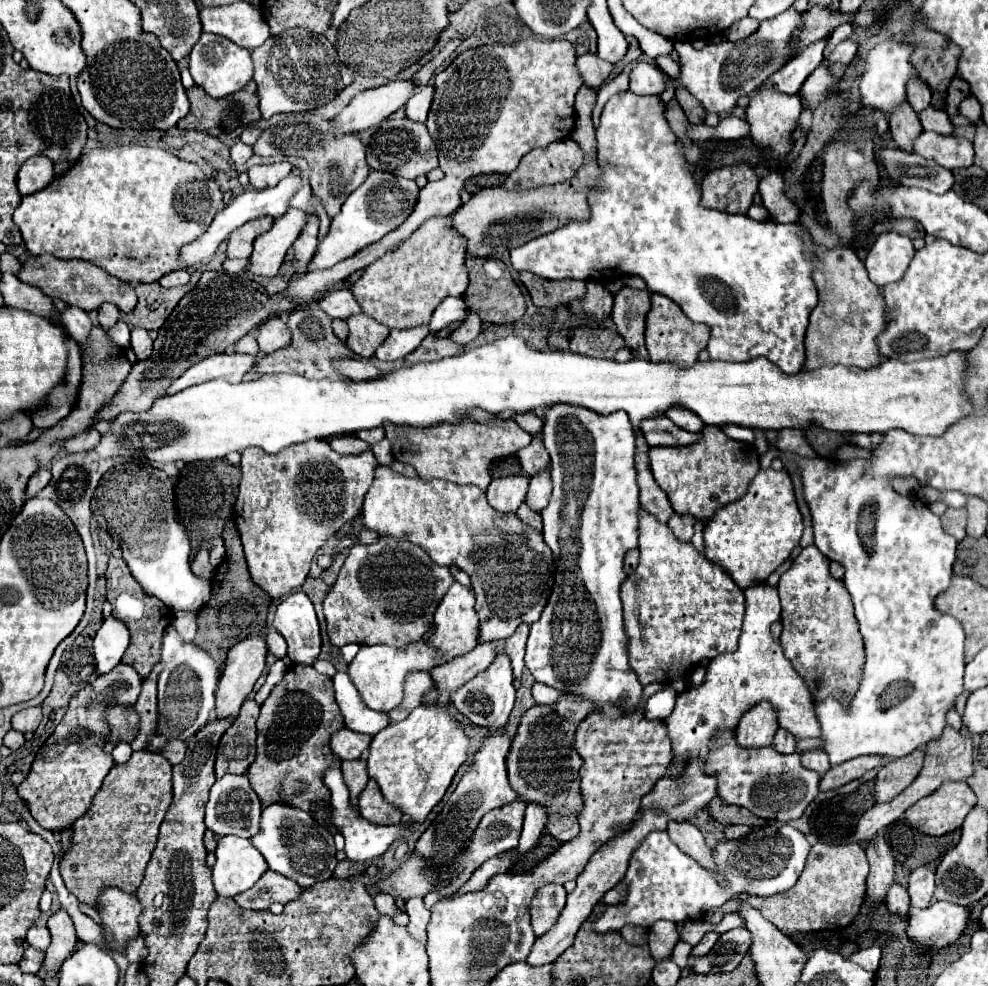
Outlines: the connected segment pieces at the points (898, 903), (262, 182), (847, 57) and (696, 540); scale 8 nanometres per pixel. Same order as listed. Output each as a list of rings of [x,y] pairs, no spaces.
[[[892,883],[888,893],[886,893],[886,905],[892,913],[896,915],[908,915],[908,909],[910,909],[910,897],[908,897],[908,891],[900,885],[900,883]]]
[[[282,161],[282,163],[272,163],[272,165],[254,165],[248,169],[250,175],[250,185],[254,189],[268,189],[278,185],[288,173],[292,171],[292,165]]]
[[[842,41],[838,43],[838,47],[828,55],[830,61],[840,61],[844,65],[850,65],[852,59],[856,57],[856,49],[858,49],[858,43],[852,43],[852,41]]]
[[[696,521],[696,525],[694,525],[694,537],[690,539],[690,543],[694,545],[694,549],[700,555],[706,555],[704,553],[704,523],[702,521]]]

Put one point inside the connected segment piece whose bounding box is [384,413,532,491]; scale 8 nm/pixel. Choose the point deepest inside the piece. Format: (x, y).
(462, 453)

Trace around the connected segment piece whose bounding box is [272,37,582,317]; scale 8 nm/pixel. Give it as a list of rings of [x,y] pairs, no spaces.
[[[528,37],[512,45],[482,45],[458,55],[434,77],[434,101],[426,121],[438,149],[440,169],[446,173],[444,179],[426,183],[426,187],[420,189],[416,209],[400,229],[394,229],[388,237],[360,249],[354,257],[336,263],[332,269],[310,271],[292,281],[284,291],[284,297],[292,299],[294,307],[278,311],[272,317],[288,317],[298,309],[312,307],[318,295],[328,293],[334,285],[396,249],[396,245],[418,229],[422,221],[436,215],[452,215],[462,205],[458,189],[468,177],[480,173],[510,175],[520,159],[532,149],[570,137],[574,125],[574,95],[582,87],[574,61],[576,51],[570,41],[546,41],[538,37]]]

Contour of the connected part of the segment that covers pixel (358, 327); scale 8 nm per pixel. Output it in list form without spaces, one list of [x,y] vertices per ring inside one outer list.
[[[352,315],[346,319],[348,323],[348,339],[346,339],[346,347],[352,349],[358,357],[372,357],[374,351],[378,349],[378,345],[388,337],[388,327],[380,325],[378,321],[374,321],[368,315]]]

